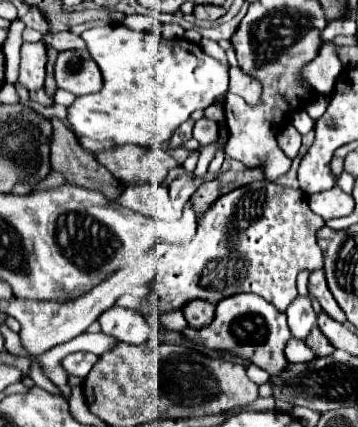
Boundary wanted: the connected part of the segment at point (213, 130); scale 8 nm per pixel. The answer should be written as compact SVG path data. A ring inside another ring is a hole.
M199 119L195 121L195 127L193 127L193 137L201 143L201 145L207 145L211 141L215 141L219 135L219 125L211 119Z

